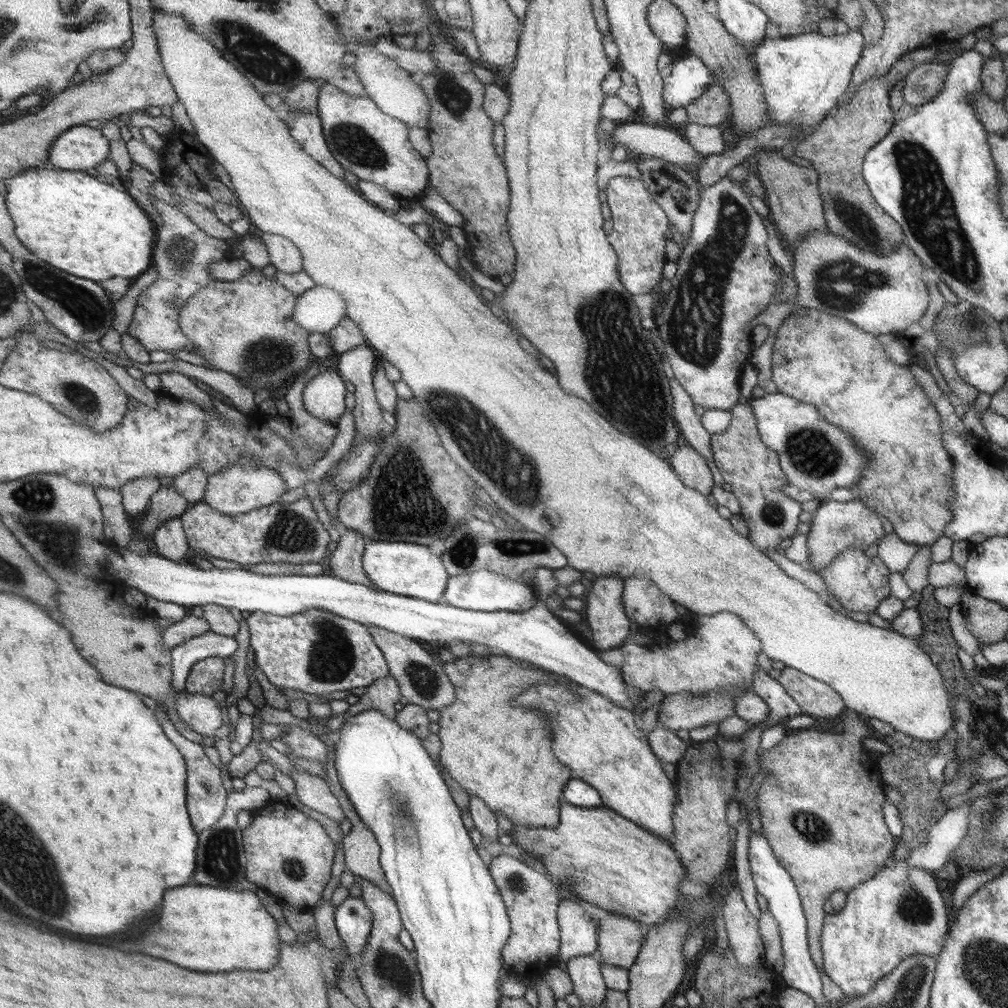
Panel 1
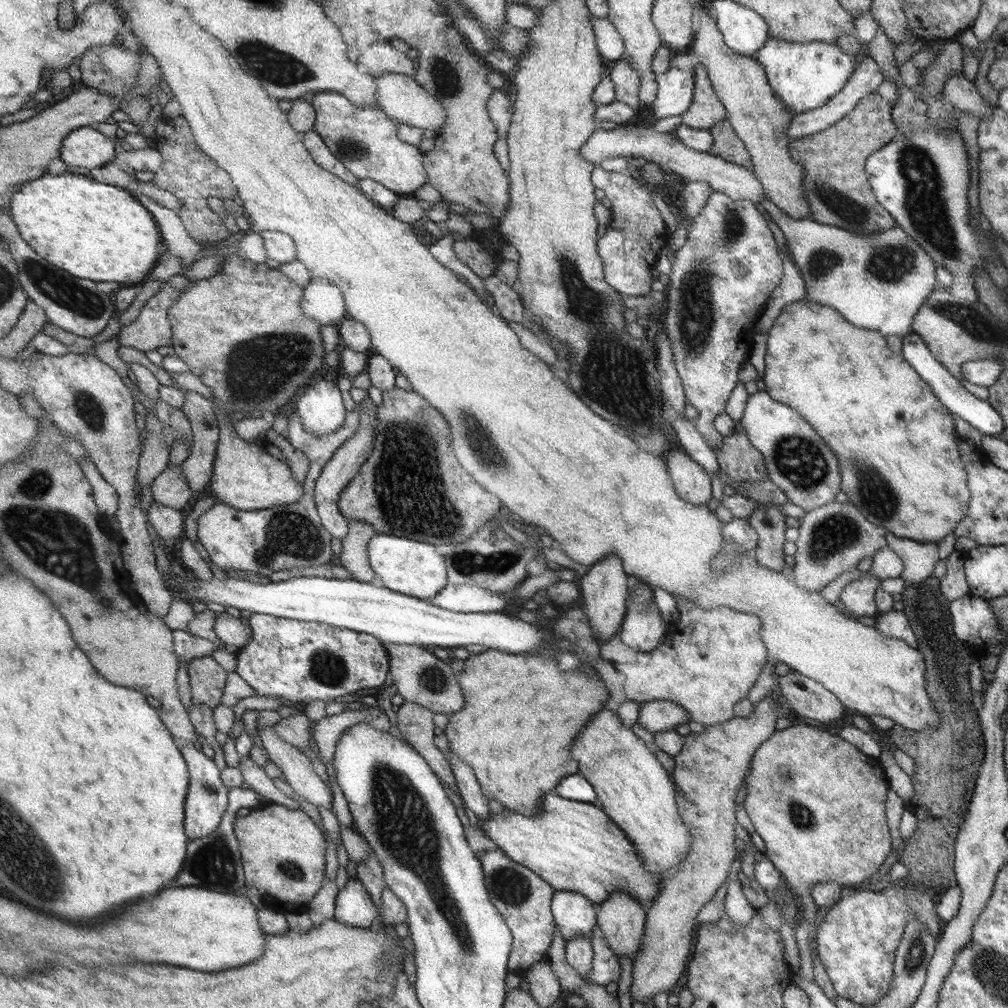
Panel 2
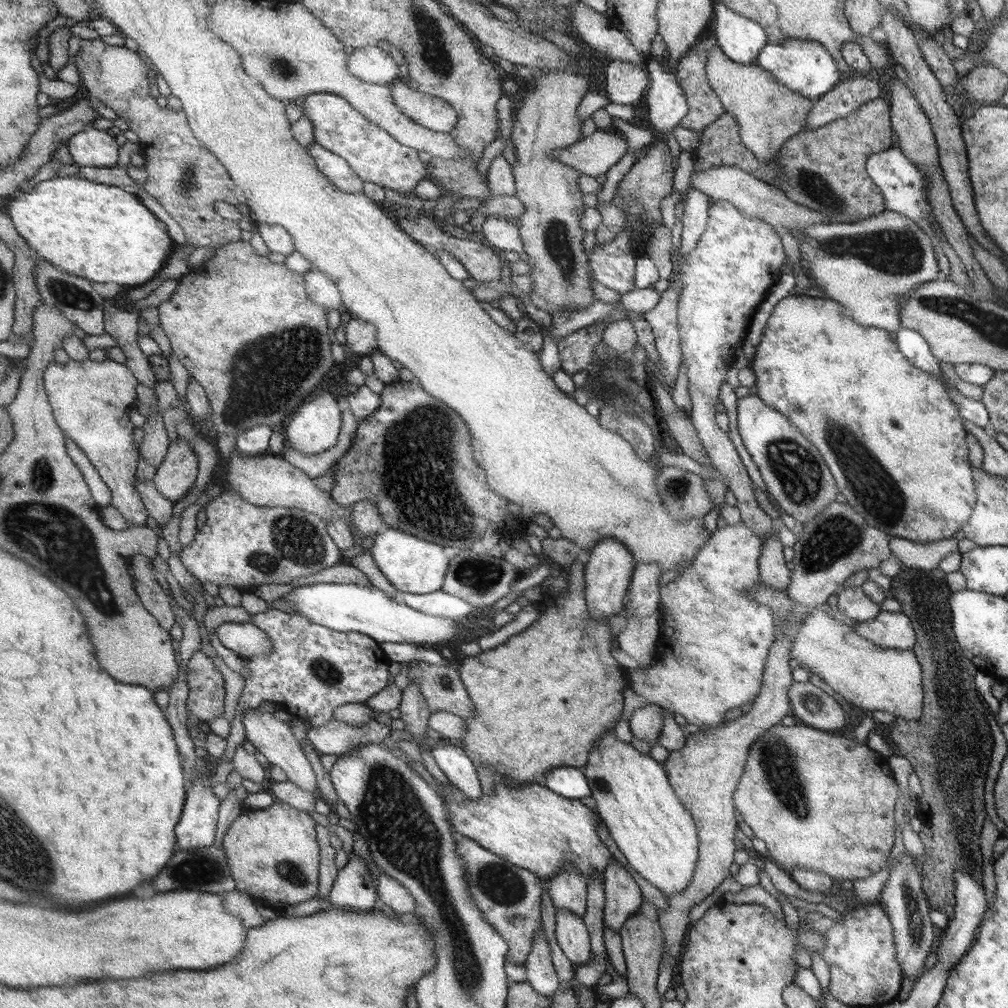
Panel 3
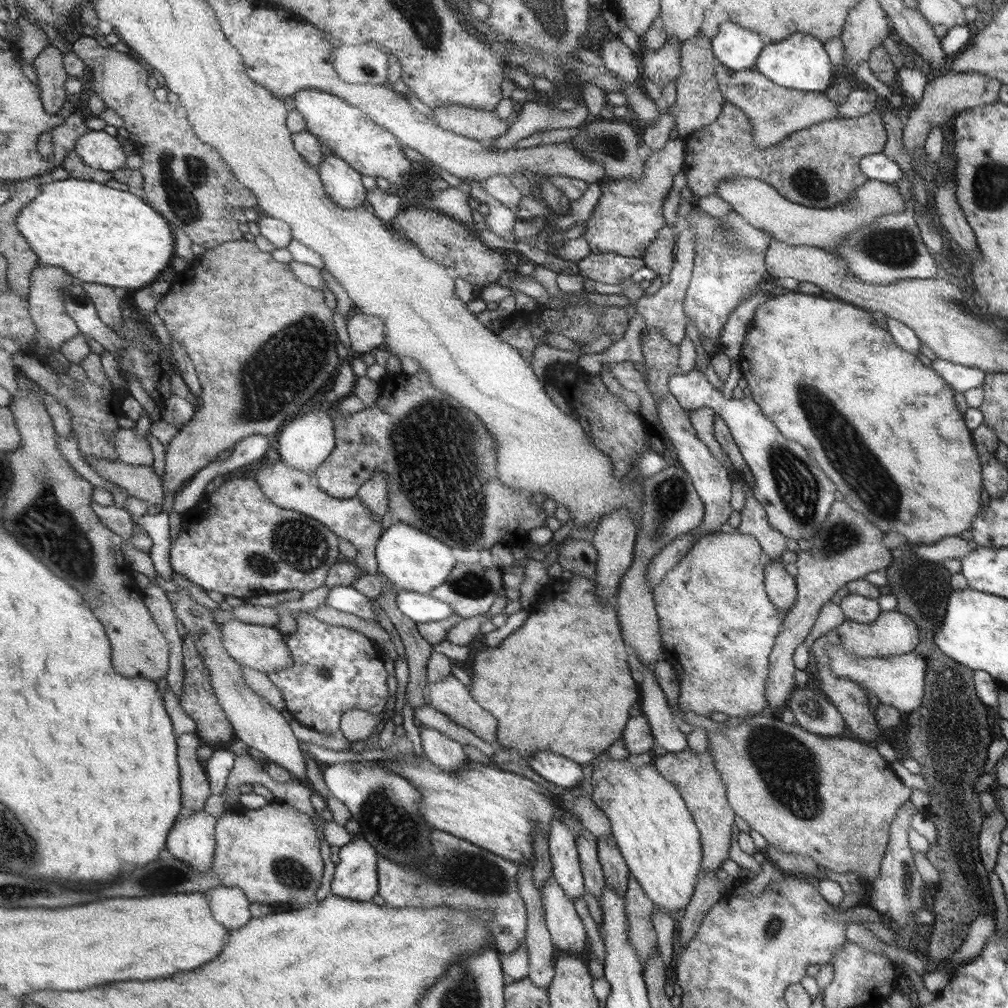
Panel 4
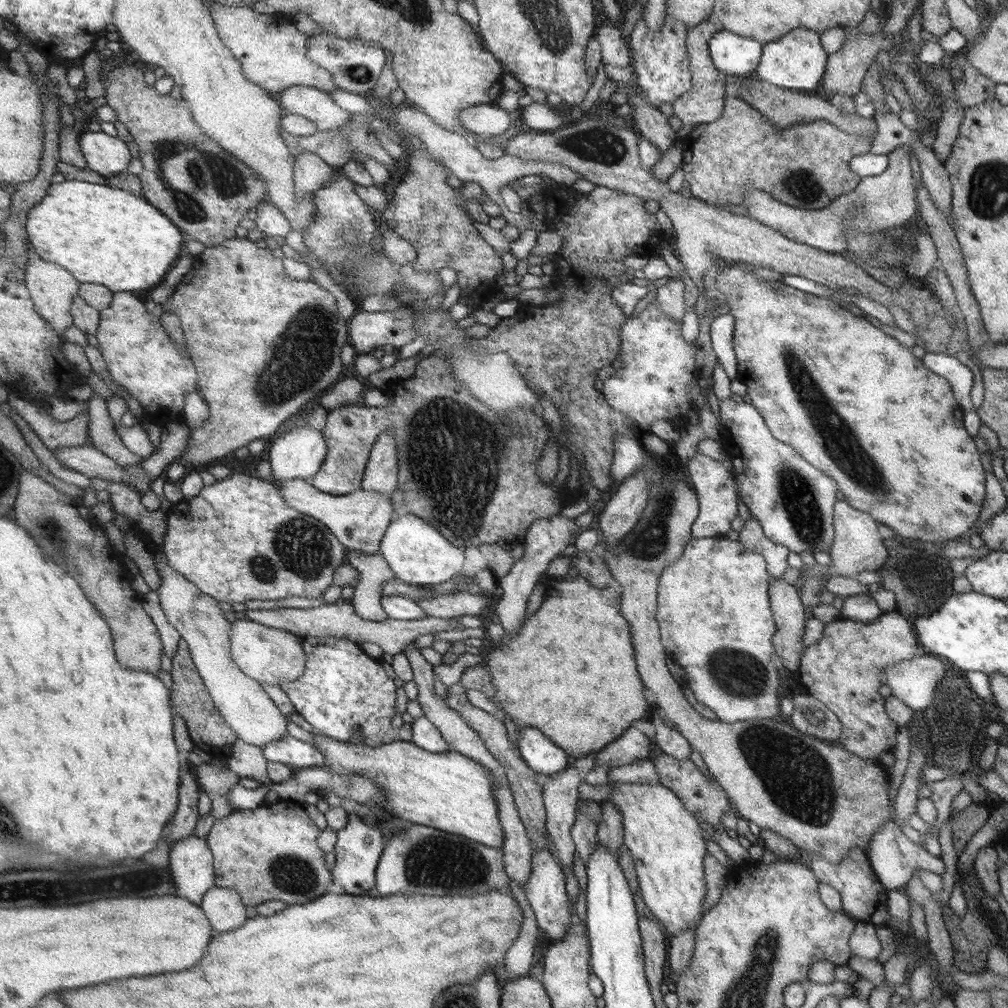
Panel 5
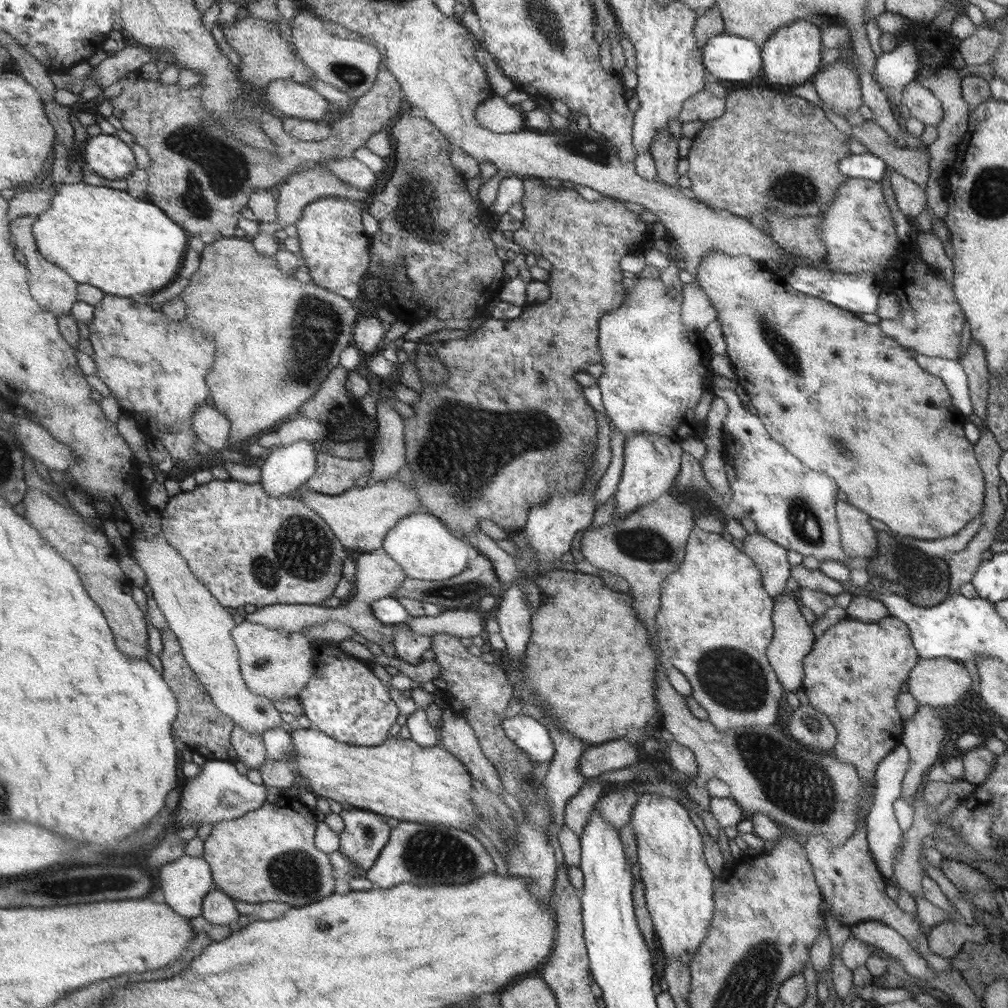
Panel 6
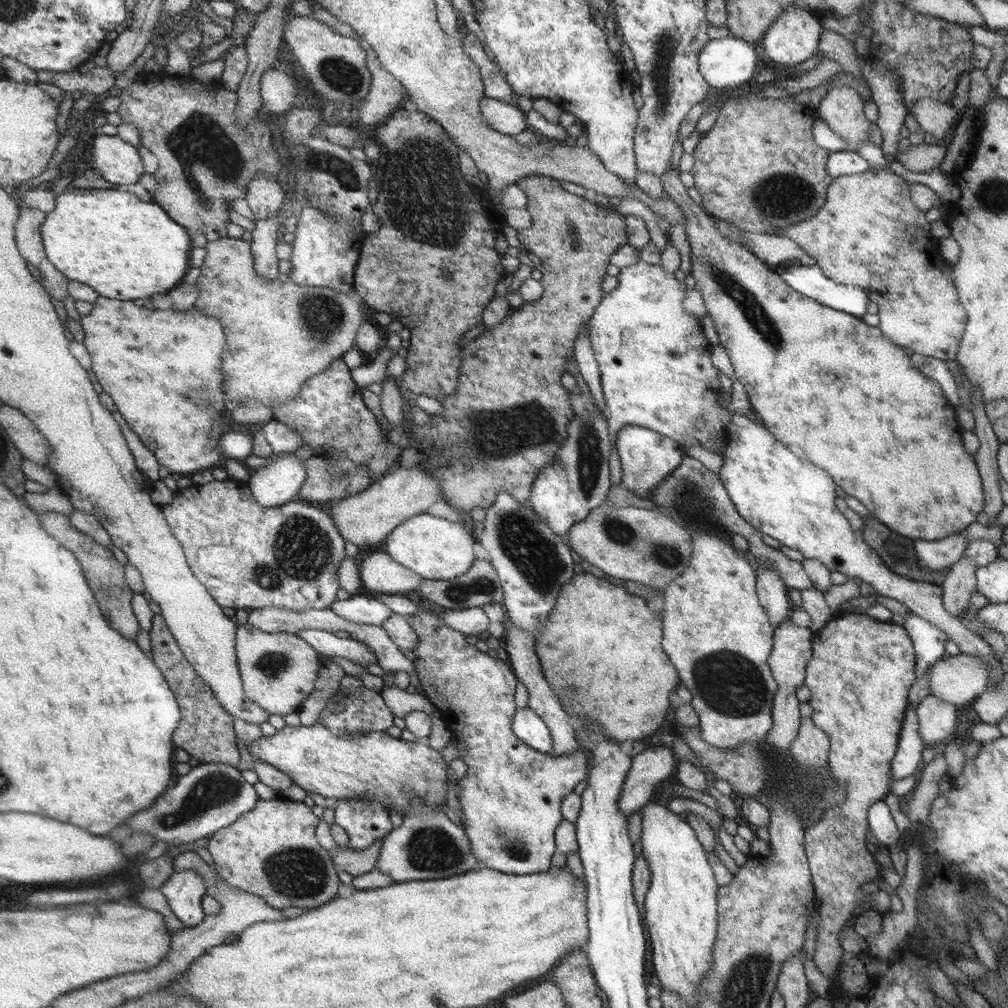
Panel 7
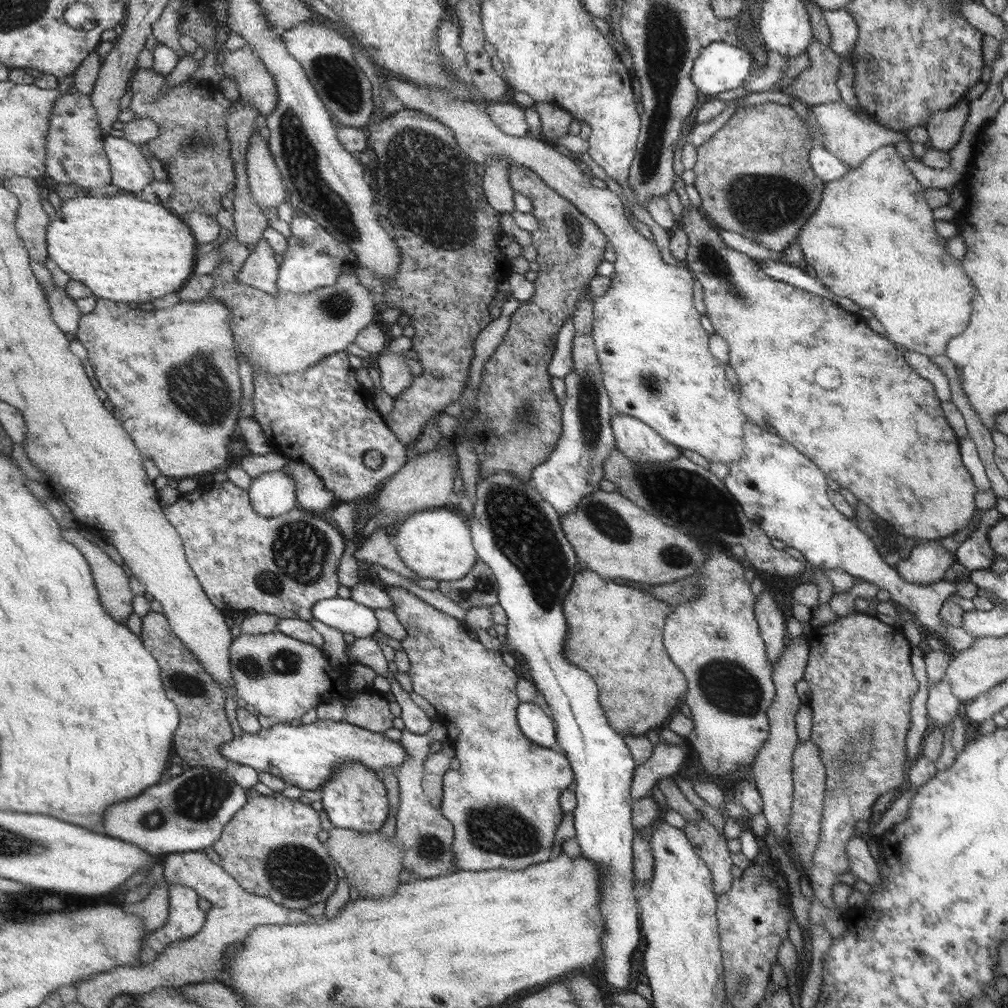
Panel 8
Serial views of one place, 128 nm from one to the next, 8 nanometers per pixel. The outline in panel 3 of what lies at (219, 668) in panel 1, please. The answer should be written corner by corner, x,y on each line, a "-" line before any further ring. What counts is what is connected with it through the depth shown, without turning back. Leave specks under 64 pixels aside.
193,650
185,662
188,684
187,714
209,724
223,714
223,680
210,658

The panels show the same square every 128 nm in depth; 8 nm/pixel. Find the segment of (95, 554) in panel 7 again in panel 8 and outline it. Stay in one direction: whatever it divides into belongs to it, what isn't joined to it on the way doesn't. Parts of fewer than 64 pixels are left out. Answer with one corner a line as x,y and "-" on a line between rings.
63,529
63,533
87,558
105,609
115,620
125,624
127,616
131,614
131,598
134,597
127,586
129,582
125,570
117,562
113,562
99,546
83,538
77,529

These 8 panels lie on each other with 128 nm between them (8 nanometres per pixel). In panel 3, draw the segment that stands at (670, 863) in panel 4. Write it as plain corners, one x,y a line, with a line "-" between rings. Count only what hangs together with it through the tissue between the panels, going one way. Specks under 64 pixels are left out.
613,731
597,741
588,754
588,762
582,768
591,787
591,798
595,800
596,813
604,822
610,838
627,860
627,866
658,888
663,896
685,890
695,874
699,862
699,837
692,814
680,802
675,790
669,784
668,775
661,762
637,751
631,743
619,741

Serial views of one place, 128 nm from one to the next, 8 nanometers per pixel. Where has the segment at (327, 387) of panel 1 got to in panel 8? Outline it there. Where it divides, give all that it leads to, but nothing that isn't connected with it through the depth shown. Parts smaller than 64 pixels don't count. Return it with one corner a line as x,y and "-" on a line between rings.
280,469
251,480
248,497
257,515
275,517
297,507
296,484

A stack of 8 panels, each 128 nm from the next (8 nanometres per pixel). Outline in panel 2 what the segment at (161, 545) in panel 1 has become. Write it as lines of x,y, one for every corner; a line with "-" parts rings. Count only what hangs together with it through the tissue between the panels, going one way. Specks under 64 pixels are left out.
153,503
147,509
147,519
165,550
177,548
184,528
183,516
179,511

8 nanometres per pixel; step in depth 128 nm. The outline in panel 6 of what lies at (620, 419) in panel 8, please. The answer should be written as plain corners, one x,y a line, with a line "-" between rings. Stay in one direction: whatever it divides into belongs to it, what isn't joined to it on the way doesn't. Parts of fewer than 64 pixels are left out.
633,433
626,436
623,467
615,496
612,520
621,520
637,511
638,507
652,503
664,492
669,492
680,473
682,450
676,440
667,436
649,433

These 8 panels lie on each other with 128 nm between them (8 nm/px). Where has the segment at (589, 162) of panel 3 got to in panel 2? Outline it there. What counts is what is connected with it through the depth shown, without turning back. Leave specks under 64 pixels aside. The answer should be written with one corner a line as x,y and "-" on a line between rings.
629,124
618,125
614,129
604,130
598,128
589,136
584,146
580,148
580,155
585,160
599,164
603,159
615,156
623,158
643,158
646,162
655,162
666,173
673,172
685,181
705,181
712,191
719,191
733,200
747,200
760,204
763,197
763,188
749,169
743,166
723,160
709,153
697,152
681,143
669,132
658,132
652,128
635,127

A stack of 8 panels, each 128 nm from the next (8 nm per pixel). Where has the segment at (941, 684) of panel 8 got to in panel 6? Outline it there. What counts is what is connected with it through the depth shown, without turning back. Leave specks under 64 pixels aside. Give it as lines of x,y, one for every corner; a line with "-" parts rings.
918,706
917,713
904,721
904,730
901,735
900,743
907,748
909,752
909,765
907,771
901,781
901,792
899,798
906,802
910,802
917,794
921,793
922,785
925,782
923,778
928,772
930,766
938,761
940,742
945,737
945,724
939,714
937,707

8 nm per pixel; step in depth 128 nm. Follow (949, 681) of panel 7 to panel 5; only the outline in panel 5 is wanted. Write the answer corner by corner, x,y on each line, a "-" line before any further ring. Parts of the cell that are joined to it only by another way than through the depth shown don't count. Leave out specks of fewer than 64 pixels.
920,654
912,659
885,667
885,686
891,694
914,711
932,704
937,686
947,675
948,668
933,654

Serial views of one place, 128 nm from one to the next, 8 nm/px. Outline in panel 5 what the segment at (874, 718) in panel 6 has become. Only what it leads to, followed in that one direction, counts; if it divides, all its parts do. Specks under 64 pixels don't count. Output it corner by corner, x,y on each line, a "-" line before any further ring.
897,610
881,614
880,618
867,624
843,618
824,623
821,638
804,648
797,680
805,688
805,694
812,696
815,700
820,700
839,718
841,734
837,743
853,755
867,760
877,760
881,752
892,750
897,724
887,716
884,708
885,700
879,695
878,687
885,682
885,667
912,659
915,657
915,650
917,650
917,640
913,638
911,626

